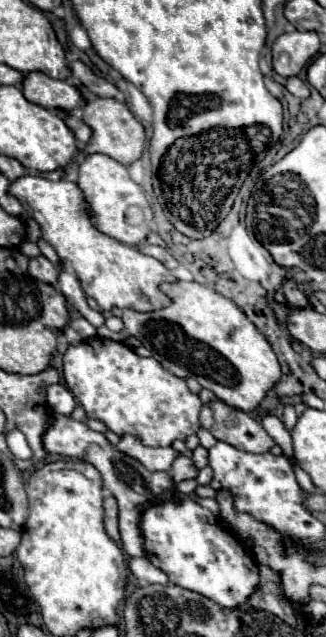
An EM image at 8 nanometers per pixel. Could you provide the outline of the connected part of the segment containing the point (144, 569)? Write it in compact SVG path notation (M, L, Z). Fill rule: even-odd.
M138 557L138 559L130 559L128 563L130 571L148 583L160 583L160 585L168 585L168 575L164 571L160 571L158 567L154 567L146 557Z

